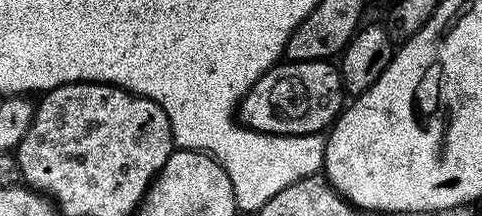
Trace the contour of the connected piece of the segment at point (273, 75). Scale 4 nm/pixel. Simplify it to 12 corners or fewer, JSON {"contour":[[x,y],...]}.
{"contour":[[279,62],[237,122],[265,135],[317,135],[344,110],[333,62]]}

